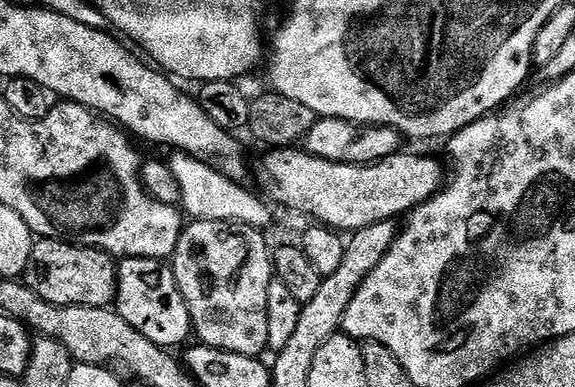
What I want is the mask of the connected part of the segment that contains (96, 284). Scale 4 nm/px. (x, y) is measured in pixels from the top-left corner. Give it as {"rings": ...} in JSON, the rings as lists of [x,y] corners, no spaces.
{"rings":[[[37,238],[30,249],[30,261],[26,261],[22,282],[34,289],[34,293],[38,293],[42,301],[50,301],[50,305],[112,307],[116,301],[118,285],[117,266],[117,260],[113,256],[93,247],[79,247],[57,239]]]}

